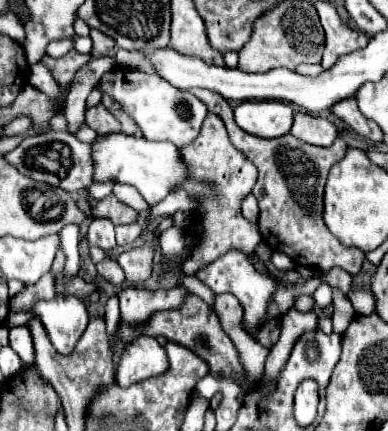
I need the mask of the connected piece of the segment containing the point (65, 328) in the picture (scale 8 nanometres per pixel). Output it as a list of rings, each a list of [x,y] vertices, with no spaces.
[[[56,295],[50,301],[36,301],[30,309],[24,309],[38,317],[60,355],[70,355],[82,337],[90,315],[82,299],[74,295]]]

